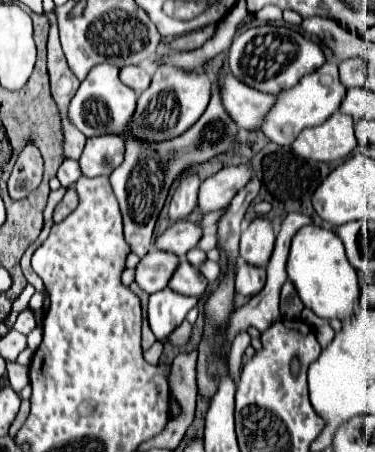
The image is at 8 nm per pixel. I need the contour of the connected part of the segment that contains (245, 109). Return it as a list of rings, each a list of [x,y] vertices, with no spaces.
[[[219,72],[215,78],[217,86],[221,88],[221,102],[227,114],[235,120],[239,128],[247,130],[257,130],[259,128],[259,118],[271,108],[273,96],[263,94],[231,76],[231,72]]]

